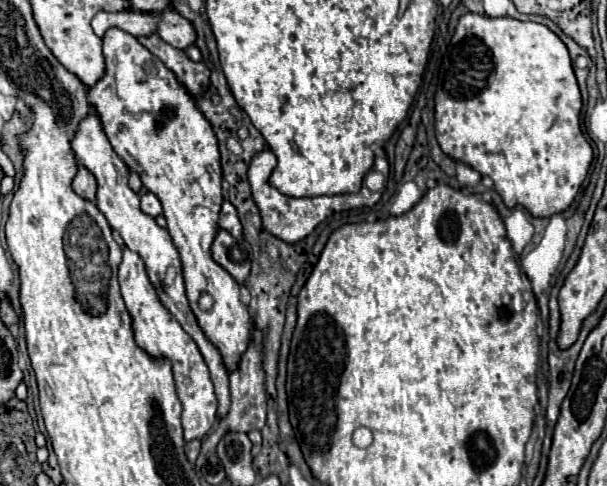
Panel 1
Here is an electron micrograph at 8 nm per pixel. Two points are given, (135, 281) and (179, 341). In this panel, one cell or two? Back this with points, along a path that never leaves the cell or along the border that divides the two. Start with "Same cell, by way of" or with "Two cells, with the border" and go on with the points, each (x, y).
Same cell, by way of (170, 329), (179, 339)

